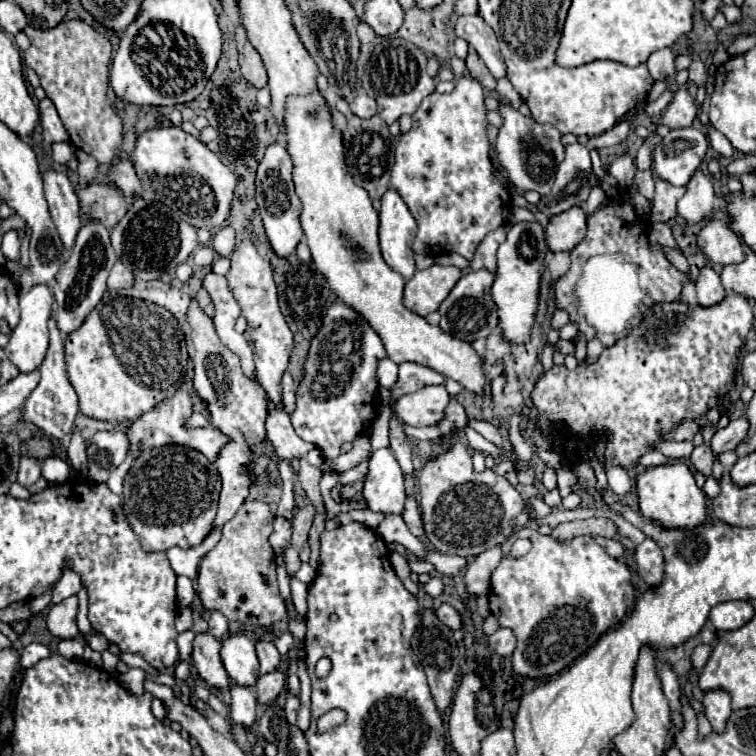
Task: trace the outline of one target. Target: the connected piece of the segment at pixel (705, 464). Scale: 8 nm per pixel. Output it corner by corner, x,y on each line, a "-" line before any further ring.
701,444
701,446
695,448
693,454
691,454
691,464
693,464
693,468
695,468
697,472
701,472
703,476
709,476
709,474
711,474
713,462
715,462
715,456
713,456
713,452
711,452
711,448
709,448
707,444

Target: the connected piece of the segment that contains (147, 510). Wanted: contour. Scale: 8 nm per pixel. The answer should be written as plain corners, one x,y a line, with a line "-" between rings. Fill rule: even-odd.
161,446
143,452
123,480
123,510
129,526
139,536
145,552
163,552
173,546
199,546
211,532
221,476
197,450
185,446

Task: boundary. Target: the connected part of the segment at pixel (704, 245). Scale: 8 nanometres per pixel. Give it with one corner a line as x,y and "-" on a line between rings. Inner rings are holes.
723,220
707,222
707,226
697,234
697,246
711,264
739,264
745,258
739,236
733,234

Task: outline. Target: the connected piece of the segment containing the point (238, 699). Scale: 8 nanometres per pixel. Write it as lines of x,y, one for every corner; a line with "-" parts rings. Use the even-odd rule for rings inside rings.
231,684
231,718
235,724
239,726
253,726
255,718
257,718
257,700
255,700
255,692
249,686
237,686

